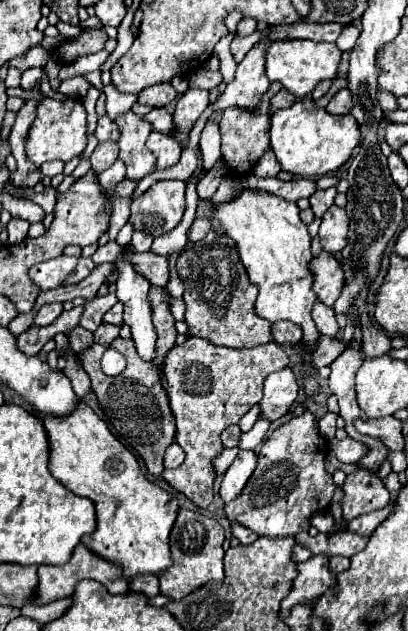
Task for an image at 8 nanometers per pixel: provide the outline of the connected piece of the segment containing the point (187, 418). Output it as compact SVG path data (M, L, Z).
M190 336L182 346L168 352L164 366L166 392L176 416L176 442L186 452L186 460L176 470L164 470L164 480L190 498L196 506L206 508L212 502L212 484L216 470L212 466L224 450L220 434L262 400L264 378L270 372L288 366L288 354L276 342L252 350L232 350Z

